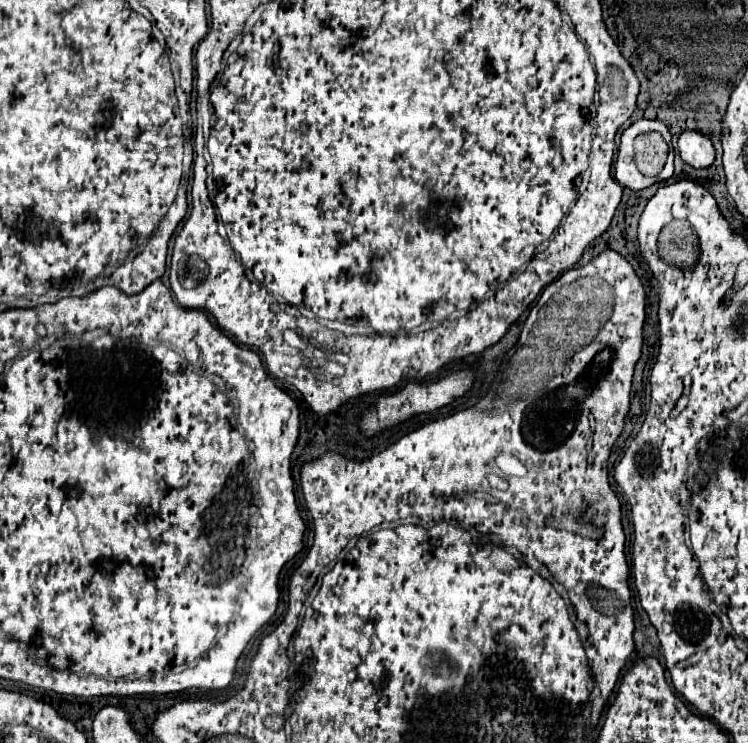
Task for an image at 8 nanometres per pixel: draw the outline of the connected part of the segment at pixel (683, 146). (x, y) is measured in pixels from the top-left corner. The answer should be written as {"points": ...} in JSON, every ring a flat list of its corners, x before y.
{"points":[[684,130,678,136,678,152,680,158,694,168,708,168,714,162,712,142,694,130]]}

